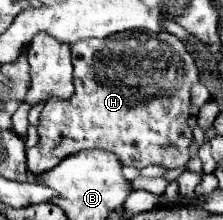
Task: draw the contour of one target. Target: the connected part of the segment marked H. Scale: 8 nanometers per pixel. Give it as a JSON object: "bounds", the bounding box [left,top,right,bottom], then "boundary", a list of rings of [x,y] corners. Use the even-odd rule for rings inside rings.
{"bounds":[27,30,199,174],"boundary":[[[133,30],[133,32],[119,32],[109,38],[95,38],[95,40],[81,40],[75,46],[71,46],[73,52],[73,66],[75,66],[75,94],[71,98],[55,98],[49,96],[45,102],[45,108],[41,112],[37,132],[39,140],[33,148],[27,148],[27,166],[33,174],[41,174],[45,170],[51,170],[61,158],[69,154],[77,154],[81,150],[107,150],[117,154],[121,158],[123,166],[135,166],[145,168],[151,164],[161,164],[167,168],[183,168],[189,160],[189,144],[191,144],[191,84],[193,80],[199,80],[199,68],[195,66],[191,54],[179,48],[179,44],[173,44],[171,34],[149,34],[145,30]],[[95,54],[97,58],[111,58],[105,60],[107,66],[103,66],[103,60],[91,58]]]}

